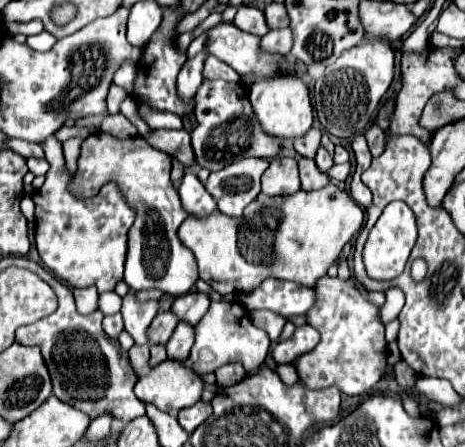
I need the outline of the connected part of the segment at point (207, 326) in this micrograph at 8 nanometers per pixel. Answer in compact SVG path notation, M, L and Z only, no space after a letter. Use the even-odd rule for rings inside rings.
M213 302L207 314L195 326L195 344L185 360L185 366L197 374L215 372L227 362L243 362L247 374L253 374L265 360L269 352L269 338L263 330L249 322L247 310L239 302Z

